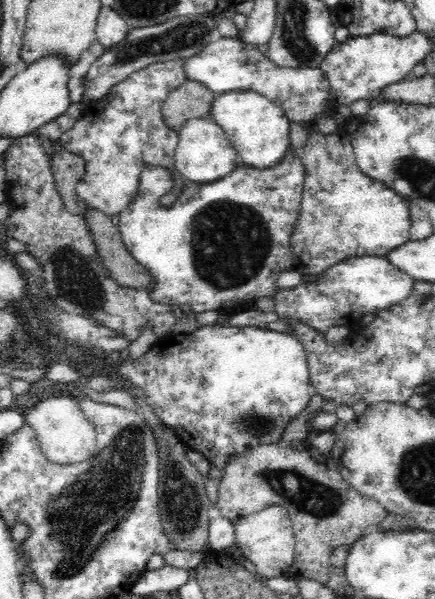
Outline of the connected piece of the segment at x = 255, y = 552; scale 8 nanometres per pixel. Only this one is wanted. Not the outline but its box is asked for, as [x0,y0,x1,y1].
[235,506,296,580]

